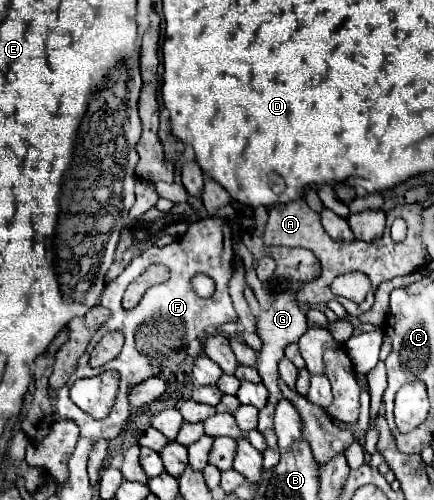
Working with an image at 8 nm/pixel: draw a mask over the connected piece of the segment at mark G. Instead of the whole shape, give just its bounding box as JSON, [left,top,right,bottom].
[246,248,322,438]

